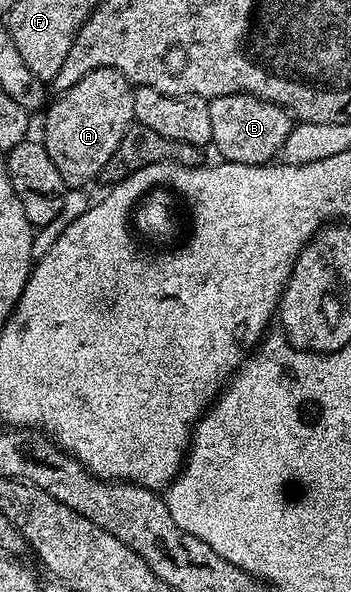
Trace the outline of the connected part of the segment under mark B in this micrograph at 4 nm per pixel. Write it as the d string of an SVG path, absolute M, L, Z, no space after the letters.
M246 92L215 96L209 100L211 110L211 141L212 147L217 147L217 152L222 161L230 164L268 164L280 153L283 142L287 142L287 134L293 128L294 121L290 113L277 104L261 100L257 96L249 96Z

